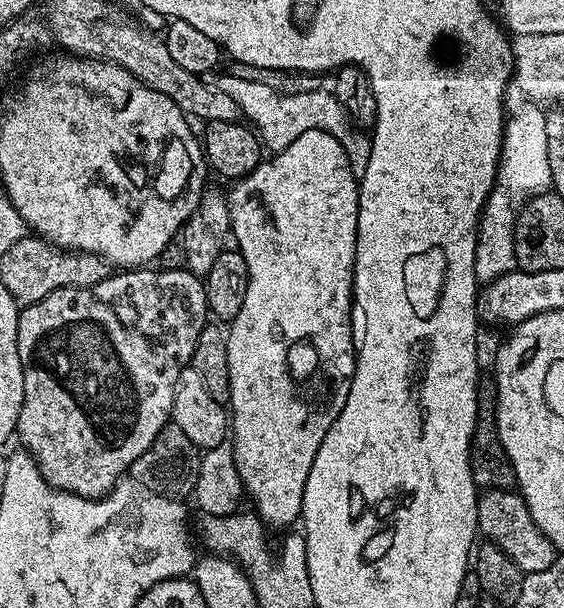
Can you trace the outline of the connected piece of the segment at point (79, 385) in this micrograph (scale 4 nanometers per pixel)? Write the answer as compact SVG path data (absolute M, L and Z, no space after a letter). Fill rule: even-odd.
M123 269L112 273L105 281L92 287L66 287L49 293L49 297L41 297L41 301L28 303L20 310L17 325L17 349L21 357L21 369L25 381L23 404L19 414L17 439L20 439L22 450L33 457L33 461L41 469L45 481L59 491L68 491L86 499L102 499L130 472L133 461L153 445L157 433L172 422L171 410L173 397L177 389L177 381L181 373L188 367L193 357L193 349L197 349L197 337L201 337L201 329L208 326L207 288L200 276L192 271L151 271L155 269Z

